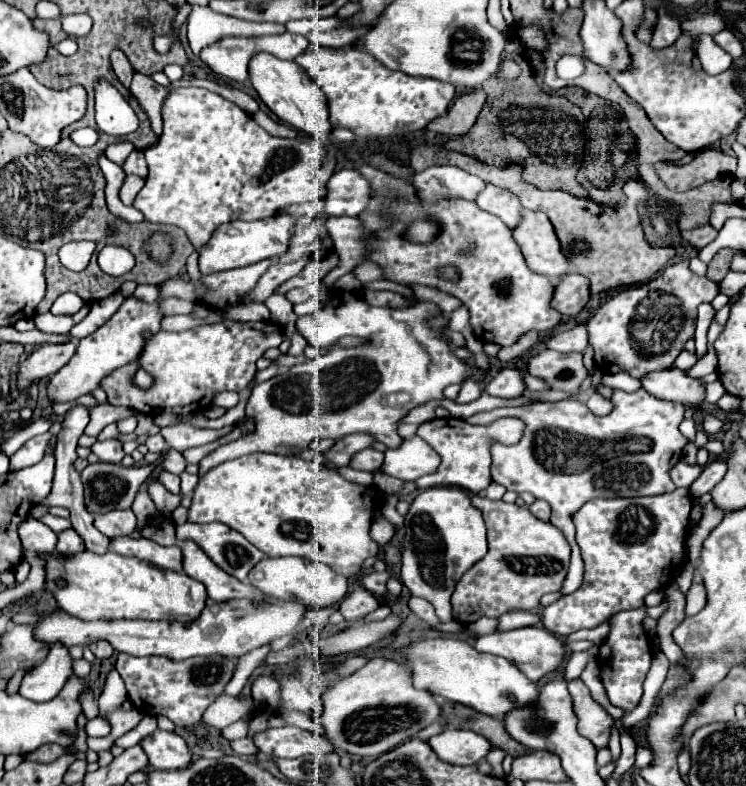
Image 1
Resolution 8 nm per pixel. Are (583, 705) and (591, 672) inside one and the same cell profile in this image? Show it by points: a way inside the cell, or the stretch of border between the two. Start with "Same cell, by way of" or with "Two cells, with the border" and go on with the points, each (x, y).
Two cells, with the border (580, 677), (580, 679), (586, 684), (587, 688), (589, 689), (589, 692), (591, 693), (593, 700), (595, 700), (597, 704), (600, 704), (615, 721)

